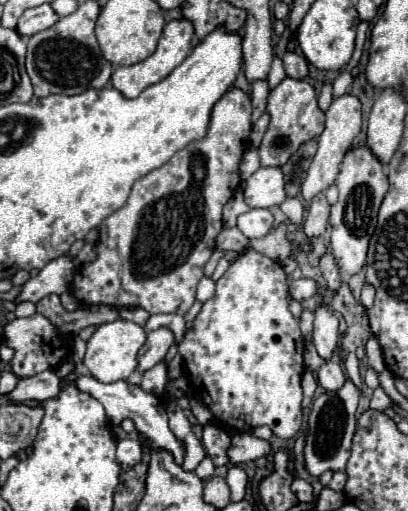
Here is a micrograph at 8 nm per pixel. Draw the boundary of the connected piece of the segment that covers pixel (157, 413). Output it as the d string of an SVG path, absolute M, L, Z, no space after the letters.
M80 376L80 380L76 380L76 388L82 390L82 392L88 392L92 394L100 404L104 404L104 410L106 410L106 416L112 420L112 424L120 424L122 420L130 418L134 424L136 424L136 430L140 432L142 438L146 438L148 446L154 448L154 450L164 450L164 452L170 452L174 456L174 462L178 466L182 466L184 462L184 442L180 442L174 432L168 428L168 418L166 418L166 412L164 412L164 402L154 396L154 394L148 394L144 390L140 390L138 386L134 384L128 384L124 380L118 380L118 382L110 382L110 384L104 384L104 382L98 382L96 378L92 376Z

